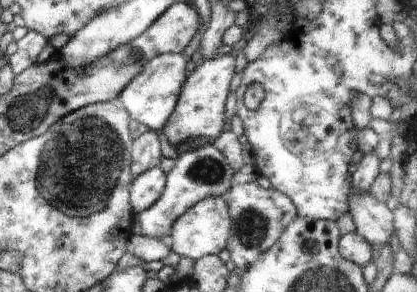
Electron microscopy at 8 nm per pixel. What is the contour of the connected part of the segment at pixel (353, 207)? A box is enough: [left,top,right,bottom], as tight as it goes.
[348,191,396,247]

